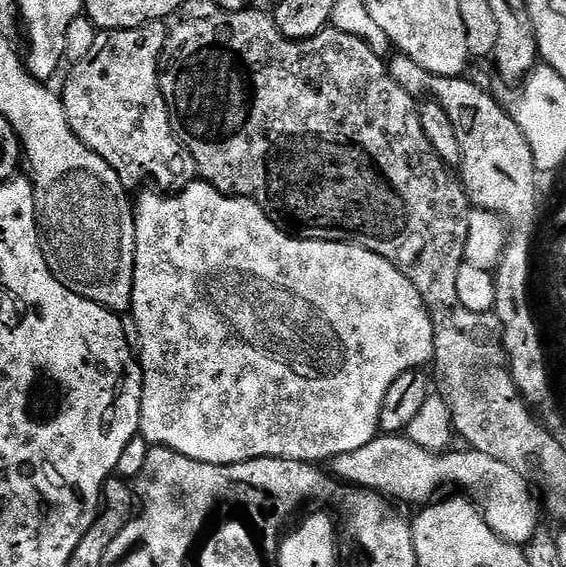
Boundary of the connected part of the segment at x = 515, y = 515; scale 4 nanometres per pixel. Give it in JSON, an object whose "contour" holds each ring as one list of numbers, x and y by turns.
{"contour":[[378,436,367,444,357,446,355,452,340,454,338,458,332,459,332,473,342,483,376,490,377,493,384,494,386,498,398,503,425,504,433,498,431,496,436,490,441,490,444,486,458,486,461,489,458,491,464,492,476,503,486,524,503,542,524,547,542,525,543,506,534,487,509,465,502,464,483,452,475,452,468,448,457,449,453,448,448,452,424,450,408,436]]}

